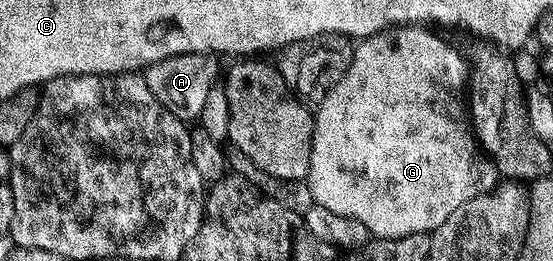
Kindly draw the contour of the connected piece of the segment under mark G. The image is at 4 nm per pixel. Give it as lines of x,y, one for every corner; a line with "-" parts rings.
401,24
380,30
368,38
361,38
352,47
352,59
346,72
330,88
330,92
315,107
312,123
312,151
310,152
310,172
307,176
308,187
312,193
312,201
322,208
330,208
330,212
338,212
338,216
354,216
361,224
366,224
369,235
378,238
397,238
411,234
426,234
437,230
462,204
474,200
474,196
484,194
497,185
496,165
487,154
483,153
477,143
476,135
470,125
469,115
465,107
456,99
456,93
466,86
466,62
456,55
455,50
442,38
431,34
418,24

